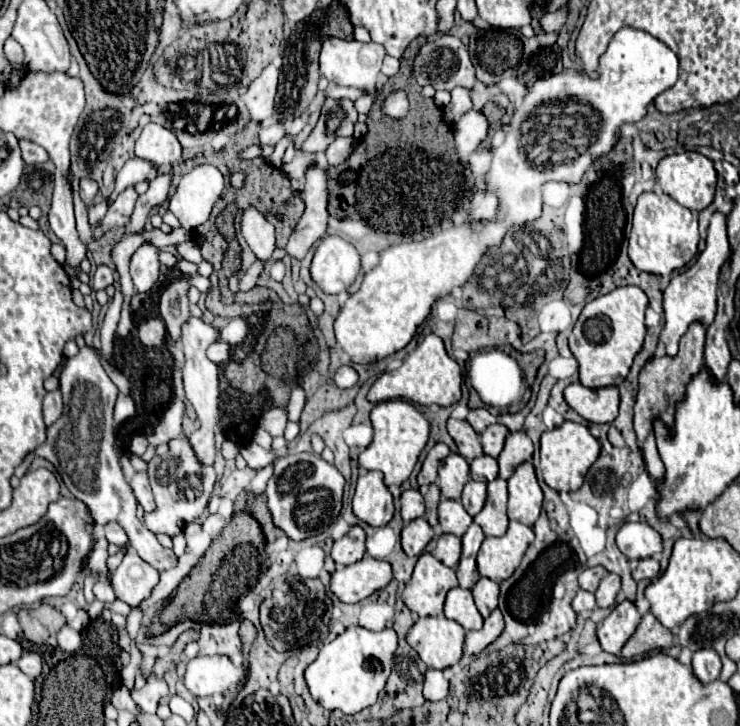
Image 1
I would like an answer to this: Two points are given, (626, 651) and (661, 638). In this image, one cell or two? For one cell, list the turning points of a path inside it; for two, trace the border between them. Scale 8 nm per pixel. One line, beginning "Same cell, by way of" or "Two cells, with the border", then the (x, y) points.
Same cell, by way of (644, 639)

